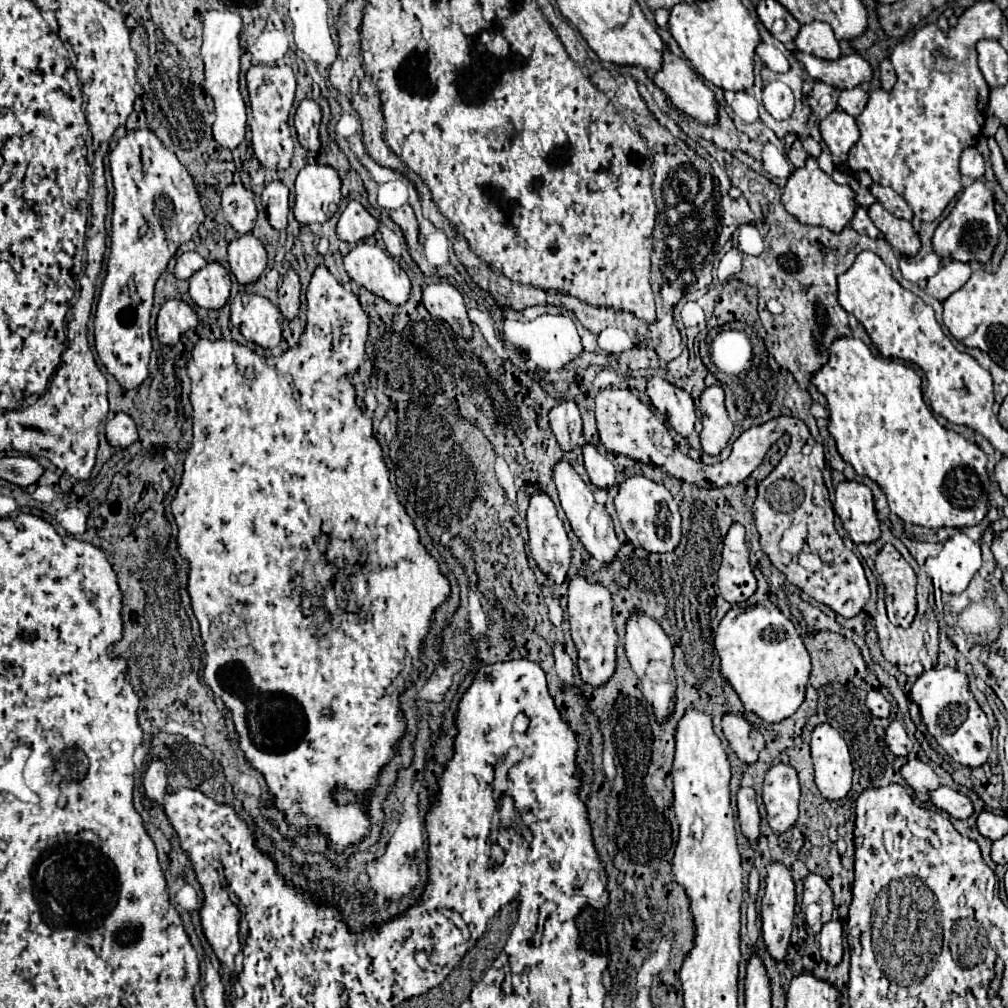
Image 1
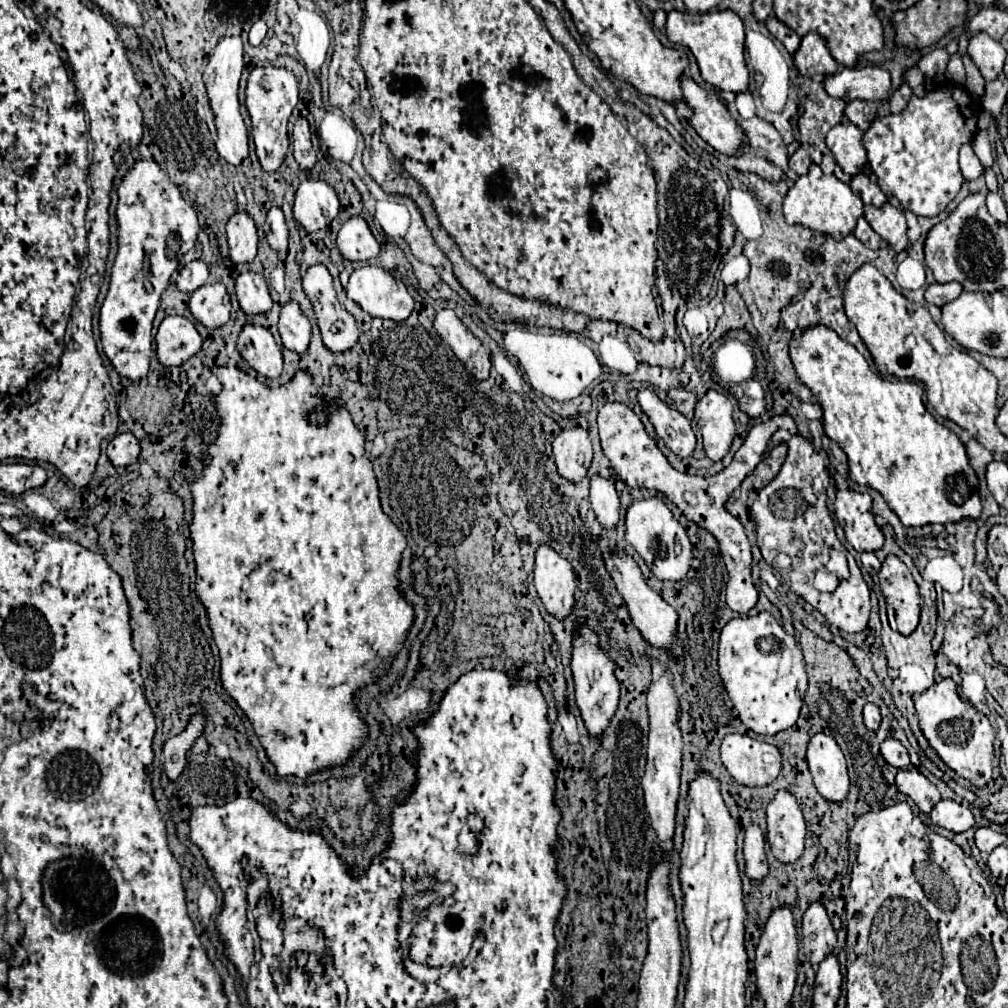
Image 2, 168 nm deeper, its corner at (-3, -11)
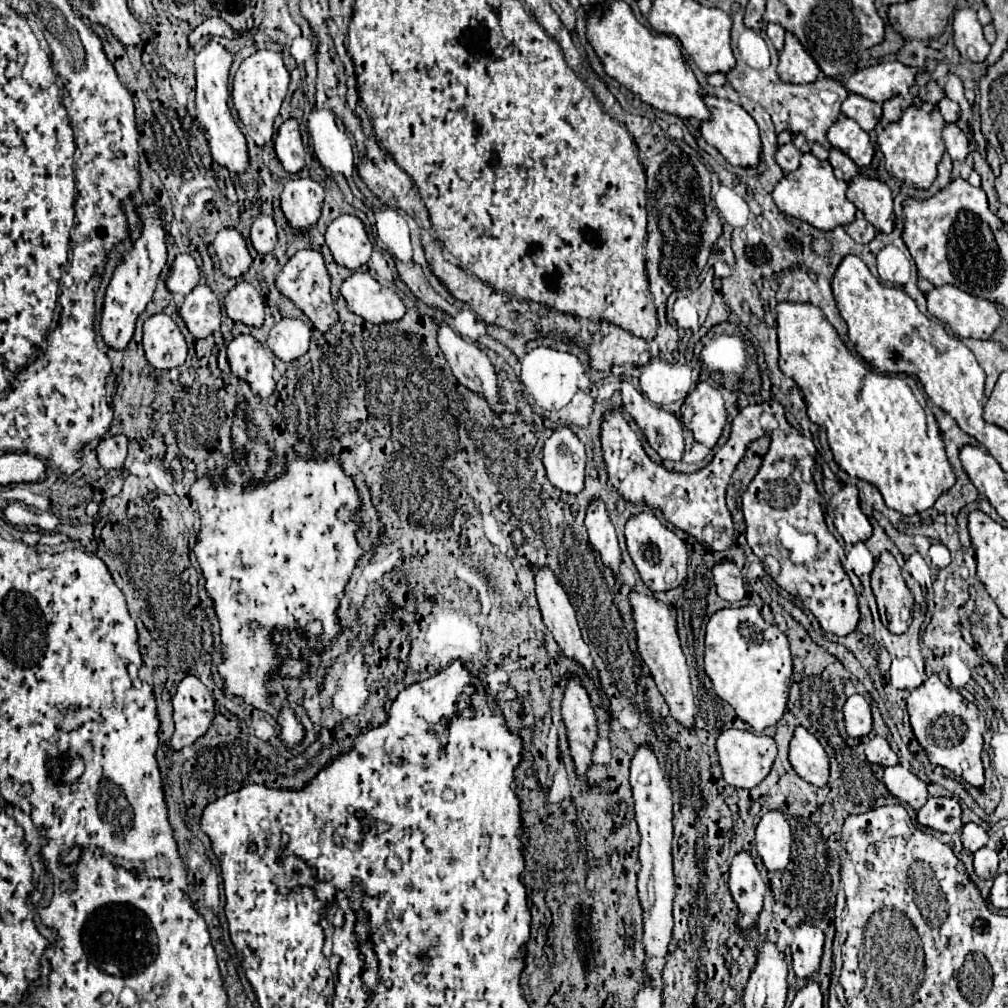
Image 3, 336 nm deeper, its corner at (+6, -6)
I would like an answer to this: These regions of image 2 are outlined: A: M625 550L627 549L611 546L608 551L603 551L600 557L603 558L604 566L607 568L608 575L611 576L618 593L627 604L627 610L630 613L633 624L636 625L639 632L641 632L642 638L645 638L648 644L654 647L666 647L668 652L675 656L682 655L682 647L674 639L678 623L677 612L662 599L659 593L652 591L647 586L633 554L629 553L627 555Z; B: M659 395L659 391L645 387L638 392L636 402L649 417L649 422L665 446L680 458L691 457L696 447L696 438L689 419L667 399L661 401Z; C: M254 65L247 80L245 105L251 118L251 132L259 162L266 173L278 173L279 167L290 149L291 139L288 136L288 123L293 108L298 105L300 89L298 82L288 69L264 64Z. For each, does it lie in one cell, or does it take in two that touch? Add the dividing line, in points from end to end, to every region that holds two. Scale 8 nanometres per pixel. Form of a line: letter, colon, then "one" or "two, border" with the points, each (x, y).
A: one
B: one
C: one

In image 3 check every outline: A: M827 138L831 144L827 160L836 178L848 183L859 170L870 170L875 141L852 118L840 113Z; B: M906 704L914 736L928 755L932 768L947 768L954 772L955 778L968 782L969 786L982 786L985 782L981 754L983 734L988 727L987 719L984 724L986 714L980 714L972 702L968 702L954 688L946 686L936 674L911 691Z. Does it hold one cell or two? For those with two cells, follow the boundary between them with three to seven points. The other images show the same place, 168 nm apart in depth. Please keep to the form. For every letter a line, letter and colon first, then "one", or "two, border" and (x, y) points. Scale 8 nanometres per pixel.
A: two, border (831, 147), (841, 149), (860, 169)
B: one

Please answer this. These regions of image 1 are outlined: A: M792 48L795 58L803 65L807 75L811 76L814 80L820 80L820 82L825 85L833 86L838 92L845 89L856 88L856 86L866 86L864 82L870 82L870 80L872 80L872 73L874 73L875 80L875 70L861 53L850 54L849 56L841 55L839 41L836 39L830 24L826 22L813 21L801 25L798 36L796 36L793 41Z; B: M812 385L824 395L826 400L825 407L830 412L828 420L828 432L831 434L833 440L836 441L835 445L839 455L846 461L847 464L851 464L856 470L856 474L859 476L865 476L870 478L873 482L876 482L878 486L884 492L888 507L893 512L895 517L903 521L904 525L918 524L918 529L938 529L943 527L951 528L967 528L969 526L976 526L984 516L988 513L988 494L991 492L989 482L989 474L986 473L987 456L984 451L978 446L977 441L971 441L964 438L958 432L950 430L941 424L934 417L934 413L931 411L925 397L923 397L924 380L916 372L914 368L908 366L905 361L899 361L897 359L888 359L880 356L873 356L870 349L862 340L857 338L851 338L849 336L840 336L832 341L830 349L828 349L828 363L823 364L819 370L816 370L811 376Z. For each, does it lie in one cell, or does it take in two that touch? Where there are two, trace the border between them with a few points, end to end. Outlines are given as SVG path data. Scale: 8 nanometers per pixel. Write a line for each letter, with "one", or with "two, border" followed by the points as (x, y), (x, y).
A: two, border (793, 50), (811, 53), (823, 59), (841, 57)
B: one

